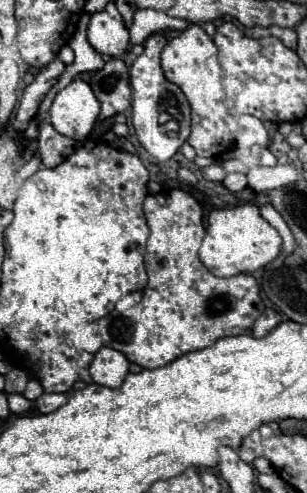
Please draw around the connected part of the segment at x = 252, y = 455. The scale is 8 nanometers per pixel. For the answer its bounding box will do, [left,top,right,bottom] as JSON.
[239,431,263,465]

